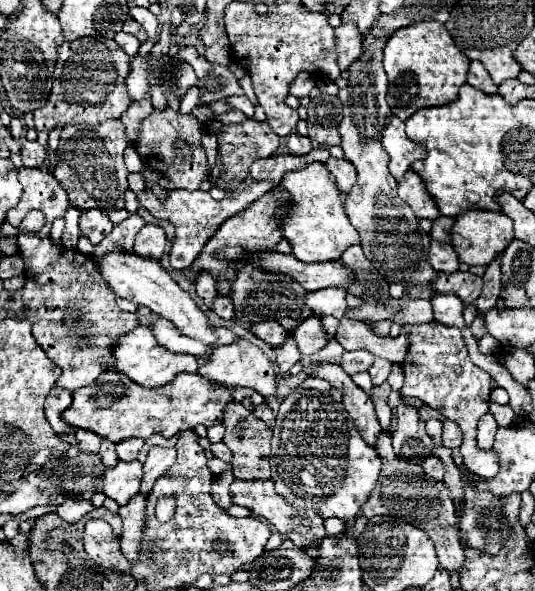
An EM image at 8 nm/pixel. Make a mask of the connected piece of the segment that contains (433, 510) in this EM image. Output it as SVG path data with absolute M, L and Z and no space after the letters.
M382 430L380 436L376 438L376 452L382 458L382 472L380 472L376 488L372 490L370 500L362 508L362 514L366 518L378 516L378 514L396 516L408 524L418 526L434 542L440 566L444 570L448 570L450 574L460 572L460 568L464 564L464 546L460 544L458 516L456 516L456 508L454 508L454 502L448 494L446 484L434 482L430 476L426 476L420 464L402 462L394 454L392 442L390 442L390 432L386 432L386 430Z

